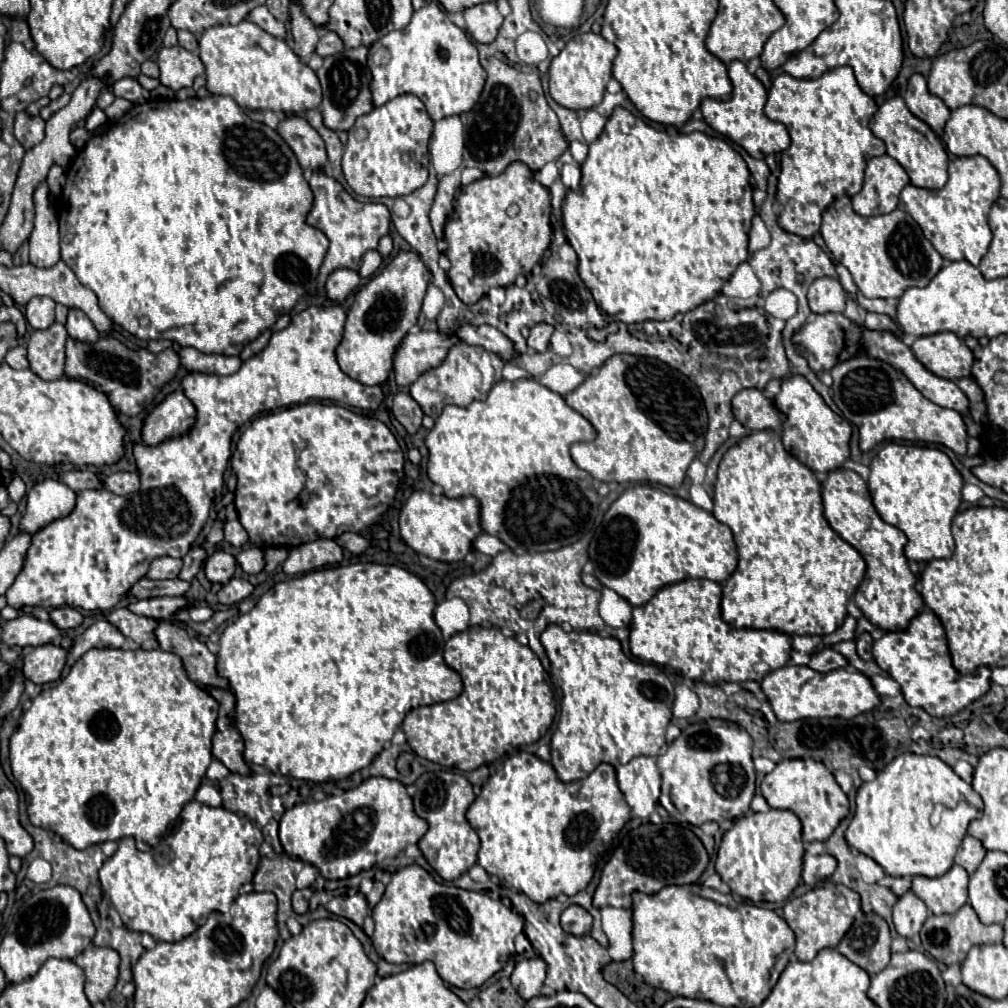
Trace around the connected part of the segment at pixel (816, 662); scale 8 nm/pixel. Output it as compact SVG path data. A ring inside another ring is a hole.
M826 647L826 649L820 649L816 651L810 661L808 661L808 667L812 667L814 671L820 671L820 673L828 673L832 669L840 669L840 667L846 667L846 659L836 653L834 649Z

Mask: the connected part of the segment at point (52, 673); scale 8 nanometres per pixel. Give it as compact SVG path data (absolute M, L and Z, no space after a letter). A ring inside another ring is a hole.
M42 645L30 649L24 655L22 673L28 681L36 685L44 685L60 677L64 663L66 663L66 649L56 645Z

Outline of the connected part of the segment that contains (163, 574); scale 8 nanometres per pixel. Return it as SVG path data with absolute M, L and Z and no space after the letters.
M160 557L154 559L150 569L148 569L148 579L174 579L178 577L182 569L182 559L174 559L174 557Z

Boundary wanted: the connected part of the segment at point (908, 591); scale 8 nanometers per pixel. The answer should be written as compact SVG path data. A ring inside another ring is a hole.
M834 469L820 483L820 489L822 489L826 521L866 561L864 585L866 585L868 595L864 593L864 587L860 583L858 591L854 593L856 605L860 607L860 611L864 613L864 617L870 623L874 623L876 627L880 627L884 631L902 631L902 629L906 629L908 621L916 613L920 613L922 607L924 607L922 597L914 589L916 577L908 569L908 563L906 563L906 557L904 557L906 535L898 527L888 525L878 517L878 513L874 511L868 487L856 471Z

